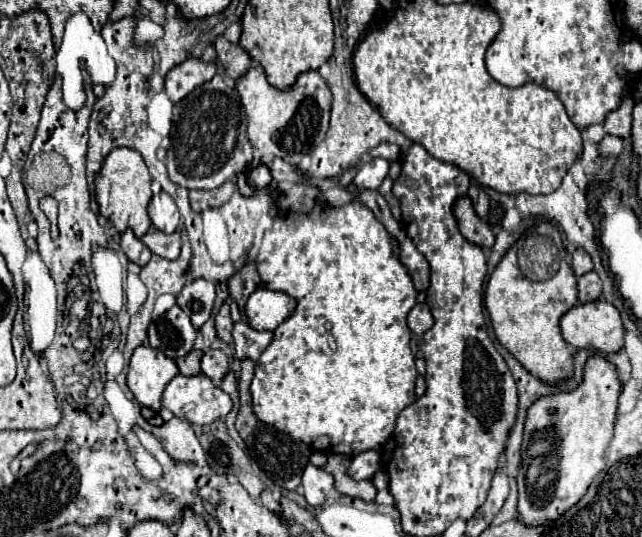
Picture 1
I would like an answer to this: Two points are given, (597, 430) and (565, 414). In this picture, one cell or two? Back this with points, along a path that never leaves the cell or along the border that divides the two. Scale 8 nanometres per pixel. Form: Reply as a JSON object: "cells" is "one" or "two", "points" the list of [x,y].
{"cells":"one","points":[[583,414]]}

